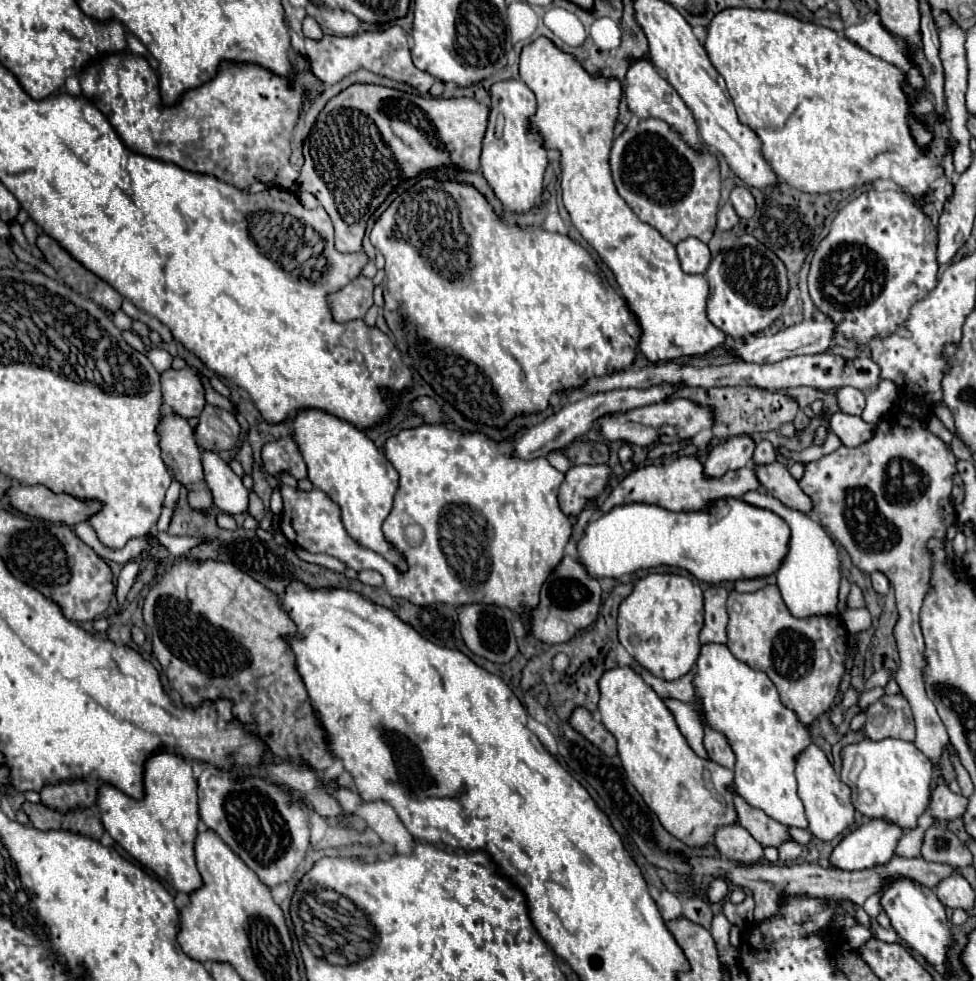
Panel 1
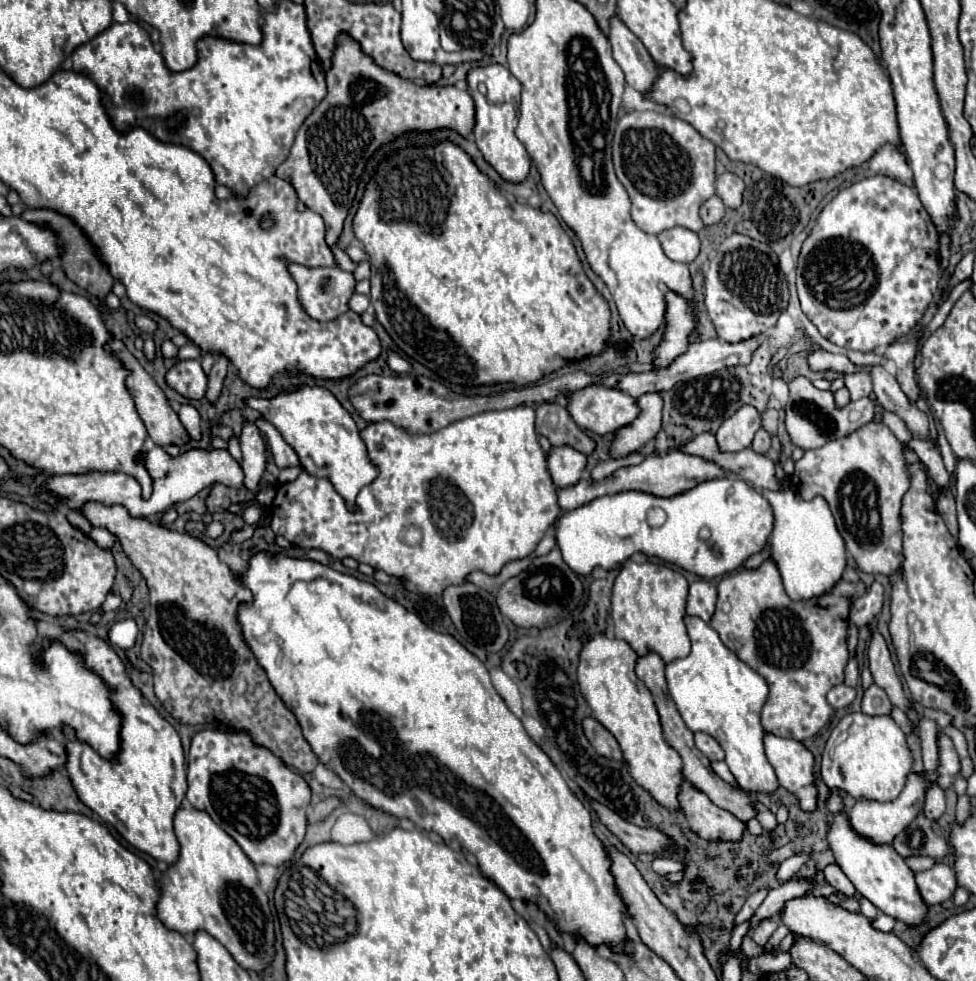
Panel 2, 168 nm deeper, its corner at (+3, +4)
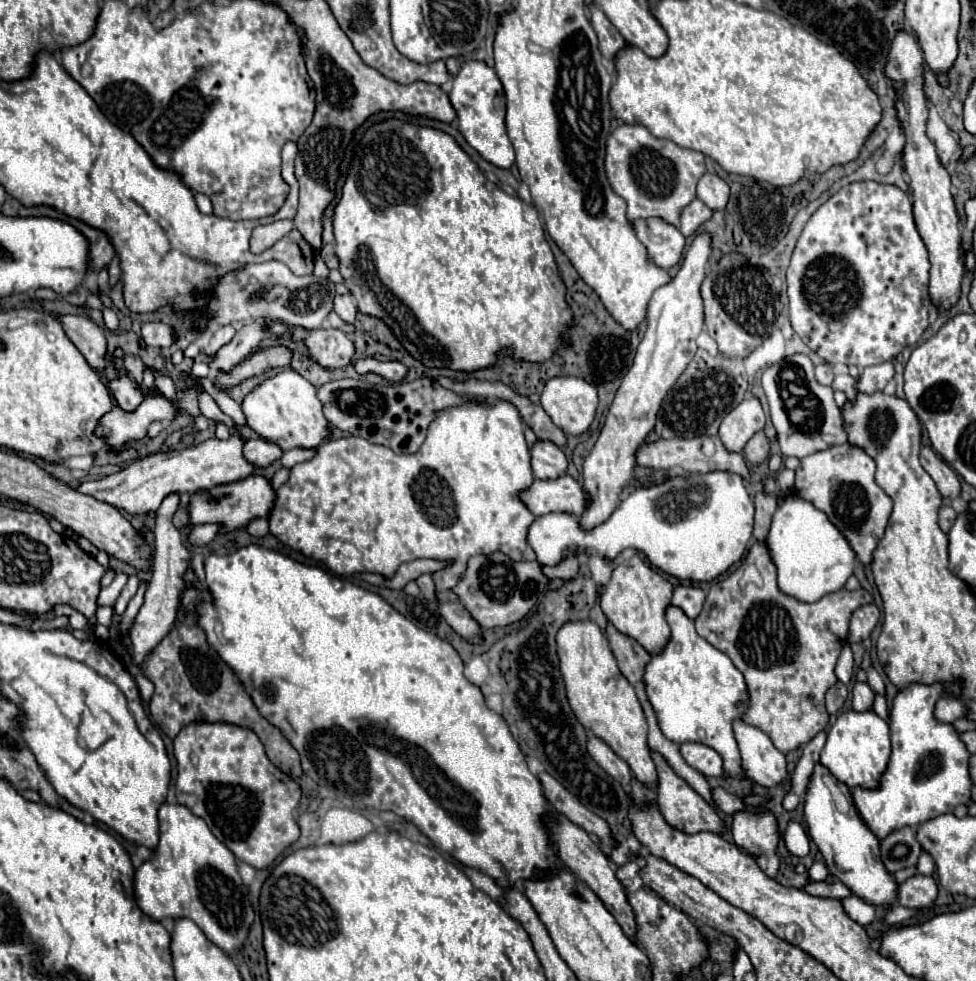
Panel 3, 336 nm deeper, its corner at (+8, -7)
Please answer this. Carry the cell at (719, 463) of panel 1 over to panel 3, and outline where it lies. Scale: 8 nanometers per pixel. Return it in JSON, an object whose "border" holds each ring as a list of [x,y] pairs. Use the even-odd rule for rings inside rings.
{"border":[[[757,398],[743,400],[737,408],[733,408],[719,426],[719,438],[729,452],[741,452],[747,440],[763,430],[765,414]]]}

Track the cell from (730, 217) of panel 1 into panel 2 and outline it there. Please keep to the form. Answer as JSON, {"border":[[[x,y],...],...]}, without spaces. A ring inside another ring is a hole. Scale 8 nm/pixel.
{"border":[[[714,195],[702,203],[700,219],[704,221],[704,225],[714,225],[724,217],[724,211],[726,211],[726,207],[722,205],[722,199]]]}

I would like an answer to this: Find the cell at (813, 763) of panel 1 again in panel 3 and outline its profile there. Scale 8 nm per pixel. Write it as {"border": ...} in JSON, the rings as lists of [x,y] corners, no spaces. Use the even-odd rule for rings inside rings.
{"border":[[[737,720],[733,728],[747,778],[755,780],[763,788],[775,788],[783,784],[789,776],[785,770],[787,760],[785,754],[773,746],[771,738],[743,720]]]}

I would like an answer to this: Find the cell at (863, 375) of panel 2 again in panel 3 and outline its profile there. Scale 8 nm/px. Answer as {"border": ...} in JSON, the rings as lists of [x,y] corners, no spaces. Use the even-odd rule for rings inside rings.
{"border":[[[883,362],[877,366],[867,366],[863,370],[863,374],[857,378],[855,382],[855,390],[863,392],[863,394],[873,394],[873,392],[881,392],[887,382],[893,378],[895,370],[891,362]]]}

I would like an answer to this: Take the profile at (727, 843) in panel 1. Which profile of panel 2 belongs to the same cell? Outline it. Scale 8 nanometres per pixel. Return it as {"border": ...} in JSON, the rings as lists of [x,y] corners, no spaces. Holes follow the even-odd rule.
{"border":[[[690,781],[680,783],[678,791],[680,809],[688,821],[688,827],[708,841],[740,841],[744,823],[730,811],[716,807],[698,787]]]}

